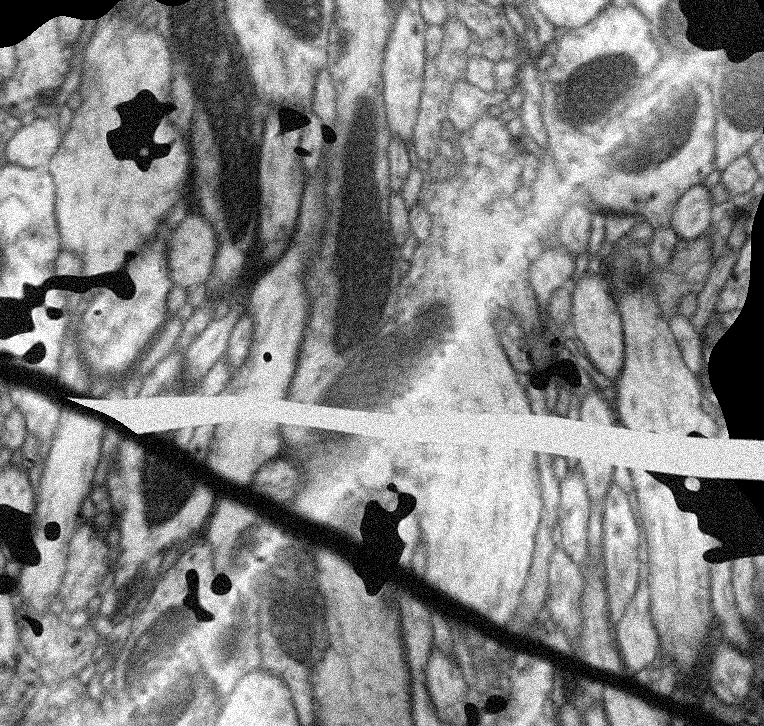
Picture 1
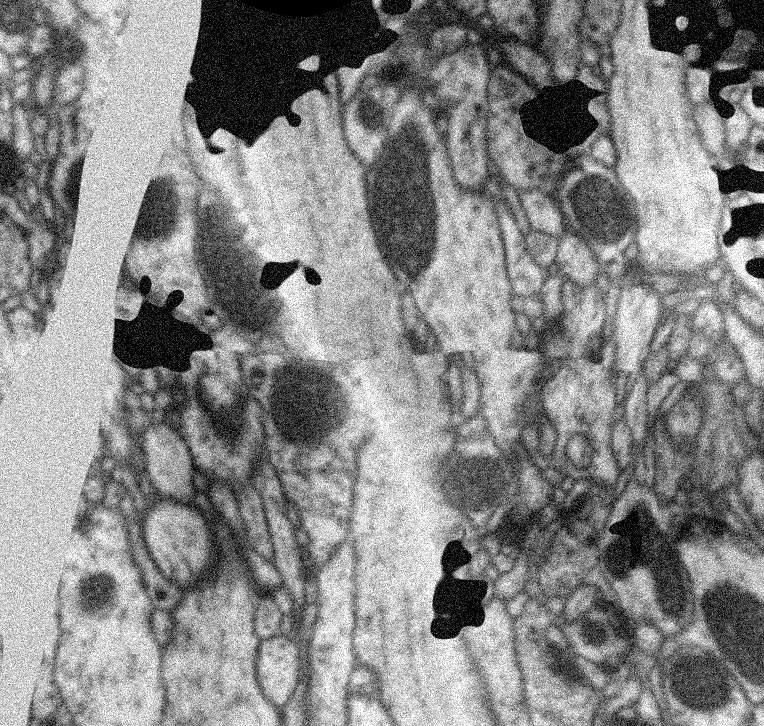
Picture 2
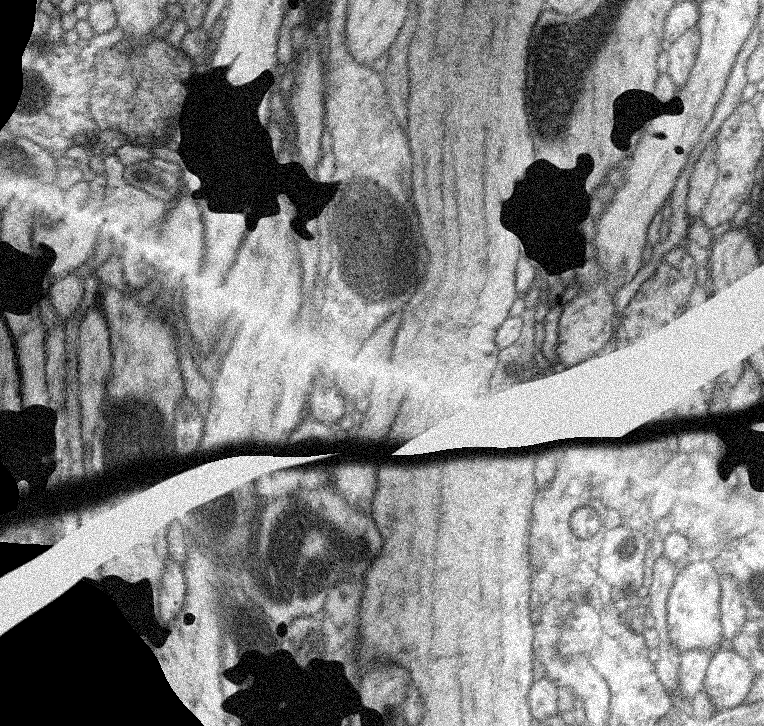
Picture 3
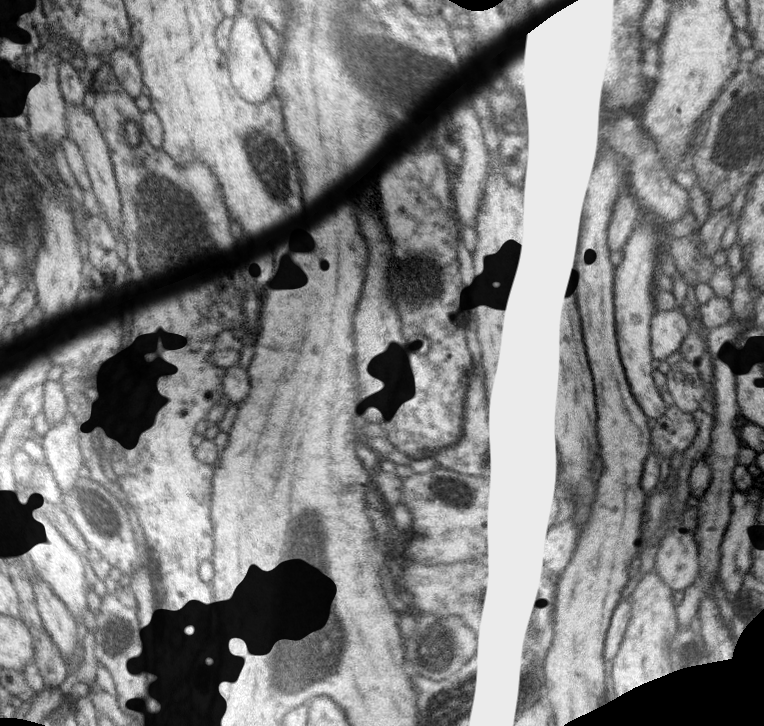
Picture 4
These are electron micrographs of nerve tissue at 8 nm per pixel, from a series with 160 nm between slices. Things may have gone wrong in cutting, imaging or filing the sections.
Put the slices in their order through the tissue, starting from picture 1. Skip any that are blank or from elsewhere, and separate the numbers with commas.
1, 2, 3, 4

